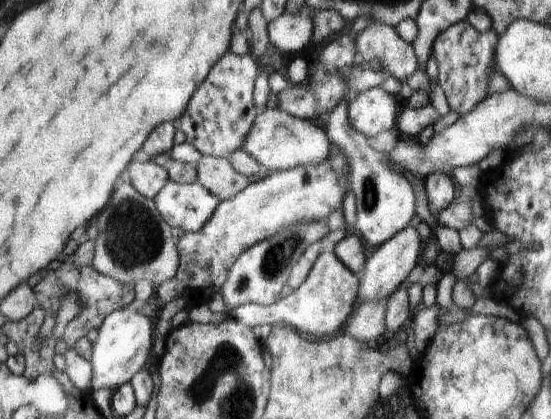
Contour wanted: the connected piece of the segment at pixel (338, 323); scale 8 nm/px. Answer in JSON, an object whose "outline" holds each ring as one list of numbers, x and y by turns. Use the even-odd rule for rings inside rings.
{"outline":[[324,249,312,265,305,281,287,298,279,299,267,307,264,305,237,306,228,316,251,329,258,325,286,324,295,331,305,332,309,336,331,336,343,330,349,316,359,304,357,296,358,277,348,270,331,250]]}

